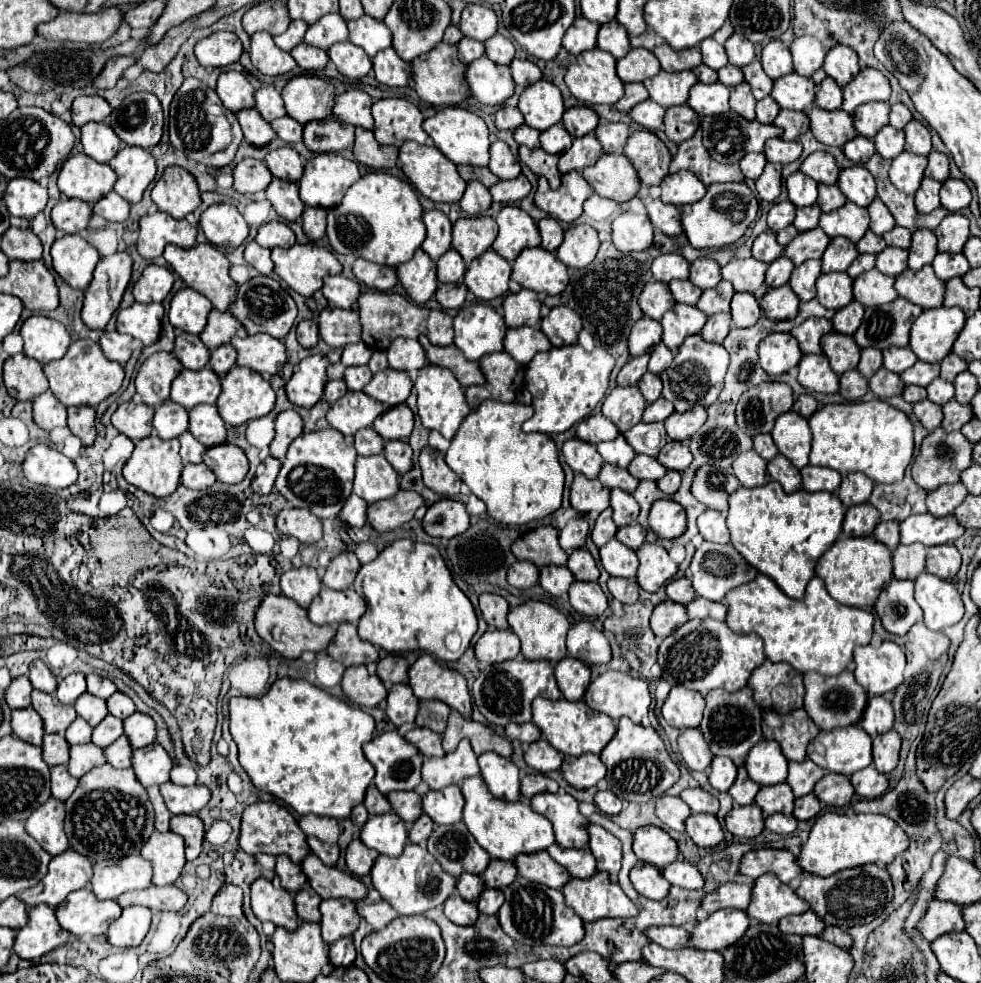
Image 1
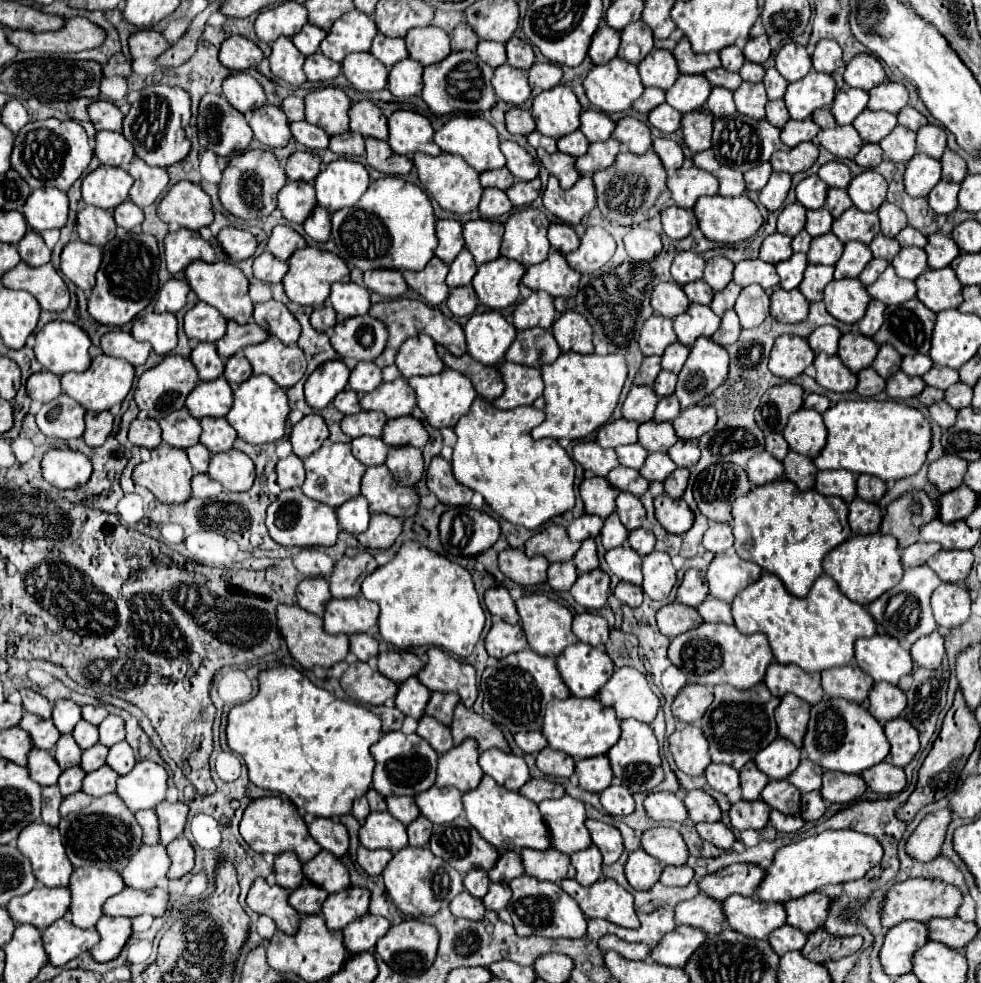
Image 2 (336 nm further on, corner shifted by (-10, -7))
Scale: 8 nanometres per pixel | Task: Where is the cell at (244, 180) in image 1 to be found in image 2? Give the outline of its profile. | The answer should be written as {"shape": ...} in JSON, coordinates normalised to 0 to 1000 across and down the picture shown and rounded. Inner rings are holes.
{"shape":[[[251,153],[243,159],[236,159],[228,171],[222,201],[234,218],[247,224],[263,224],[275,220],[281,214],[281,197],[290,187],[292,177],[275,153]]]}

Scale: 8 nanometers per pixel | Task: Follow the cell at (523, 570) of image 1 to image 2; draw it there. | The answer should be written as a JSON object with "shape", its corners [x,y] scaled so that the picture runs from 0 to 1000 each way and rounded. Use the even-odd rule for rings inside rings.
{"shape":[[[516,557],[508,564],[510,580],[514,586],[524,590],[526,594],[532,596],[544,596],[557,590],[557,580],[559,580],[559,570],[555,566],[536,566],[534,560],[528,557]]]}

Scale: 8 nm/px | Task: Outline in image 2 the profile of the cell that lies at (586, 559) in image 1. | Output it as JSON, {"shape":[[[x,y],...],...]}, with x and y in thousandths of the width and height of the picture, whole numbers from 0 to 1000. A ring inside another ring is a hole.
{"shape":[[[603,547],[595,549],[591,560],[585,564],[585,574],[591,582],[599,582],[610,578],[610,566],[608,566],[608,551]]]}

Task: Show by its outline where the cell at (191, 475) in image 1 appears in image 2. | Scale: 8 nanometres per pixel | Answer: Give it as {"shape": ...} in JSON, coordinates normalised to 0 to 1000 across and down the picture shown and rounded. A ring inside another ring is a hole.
{"shape":[[[200,482],[196,486],[196,505],[198,507],[218,507],[222,505],[222,501],[226,501],[226,494],[216,488],[212,482]]]}

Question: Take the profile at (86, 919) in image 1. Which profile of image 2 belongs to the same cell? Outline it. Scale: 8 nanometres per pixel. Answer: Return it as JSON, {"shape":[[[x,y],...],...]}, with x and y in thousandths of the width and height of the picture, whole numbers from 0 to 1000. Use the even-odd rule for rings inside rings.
{"shape":[[[61,934],[59,938],[43,946],[43,958],[49,979],[53,983],[65,983],[67,979],[75,977],[80,970],[100,960],[100,948],[96,944],[94,946],[75,944],[75,940]]]}

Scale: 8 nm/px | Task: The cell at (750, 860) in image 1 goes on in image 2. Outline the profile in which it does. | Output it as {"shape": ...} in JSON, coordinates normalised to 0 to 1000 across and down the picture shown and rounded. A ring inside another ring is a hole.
{"shape":[[[744,879],[728,889],[718,891],[712,897],[712,903],[716,909],[736,918],[746,909],[767,911],[771,899],[777,897],[779,885],[769,879]]]}

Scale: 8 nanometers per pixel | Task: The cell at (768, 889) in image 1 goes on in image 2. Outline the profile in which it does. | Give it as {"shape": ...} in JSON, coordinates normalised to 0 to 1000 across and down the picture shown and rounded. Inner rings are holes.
{"shape":[[[744,911],[736,918],[736,926],[742,942],[765,954],[781,954],[801,940],[797,920],[777,920],[775,916],[760,911]]]}

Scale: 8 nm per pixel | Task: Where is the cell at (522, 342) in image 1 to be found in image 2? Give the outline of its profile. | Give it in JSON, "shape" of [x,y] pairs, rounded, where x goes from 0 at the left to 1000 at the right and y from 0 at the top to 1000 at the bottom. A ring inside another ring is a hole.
{"shape":[[[538,334],[526,340],[526,346],[514,360],[518,368],[552,374],[557,370],[563,370],[573,360],[571,352],[567,350],[561,336],[552,334]]]}

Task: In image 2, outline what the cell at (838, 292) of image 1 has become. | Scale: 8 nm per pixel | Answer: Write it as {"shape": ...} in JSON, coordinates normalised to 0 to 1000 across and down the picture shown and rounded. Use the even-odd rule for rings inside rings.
{"shape":[[[875,283],[848,285],[840,293],[840,309],[844,319],[860,330],[873,330],[881,321],[885,307],[887,301]]]}

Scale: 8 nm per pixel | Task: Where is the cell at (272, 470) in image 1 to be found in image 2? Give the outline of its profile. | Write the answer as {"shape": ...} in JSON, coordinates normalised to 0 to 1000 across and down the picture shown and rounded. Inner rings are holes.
{"shape":[[[296,462],[294,466],[285,468],[281,472],[281,480],[283,480],[283,494],[287,498],[304,496],[310,492],[310,474],[302,462]]]}

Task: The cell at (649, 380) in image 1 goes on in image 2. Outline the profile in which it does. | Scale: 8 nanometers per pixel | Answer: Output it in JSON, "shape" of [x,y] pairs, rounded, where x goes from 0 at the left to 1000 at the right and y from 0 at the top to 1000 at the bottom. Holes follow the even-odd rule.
{"shape":[[[675,376],[675,378],[671,380],[669,389],[667,389],[667,397],[669,397],[669,401],[671,401],[673,405],[675,405],[675,403],[683,403],[683,401],[687,401],[689,387],[691,387],[691,383],[689,383],[687,378],[679,378],[679,376]]]}

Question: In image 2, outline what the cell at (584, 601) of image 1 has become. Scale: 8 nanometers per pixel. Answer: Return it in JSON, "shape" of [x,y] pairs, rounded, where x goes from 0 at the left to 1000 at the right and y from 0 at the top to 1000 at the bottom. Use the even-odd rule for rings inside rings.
{"shape":[[[608,578],[603,582],[589,584],[589,590],[581,598],[581,604],[597,621],[610,621],[618,614],[620,596],[622,596],[622,586],[612,578]]]}

